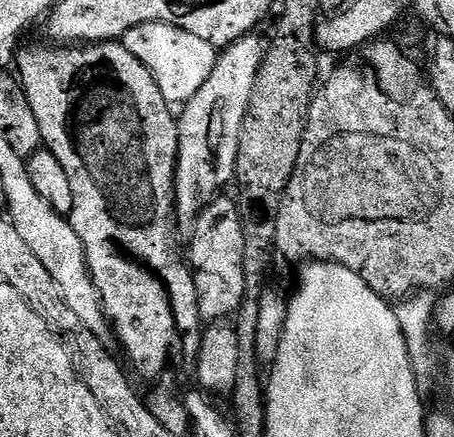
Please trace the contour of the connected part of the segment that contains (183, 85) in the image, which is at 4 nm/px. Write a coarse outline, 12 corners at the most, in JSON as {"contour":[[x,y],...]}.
{"contour":[[171,24],[122,38],[171,105],[208,81],[218,51]]}

